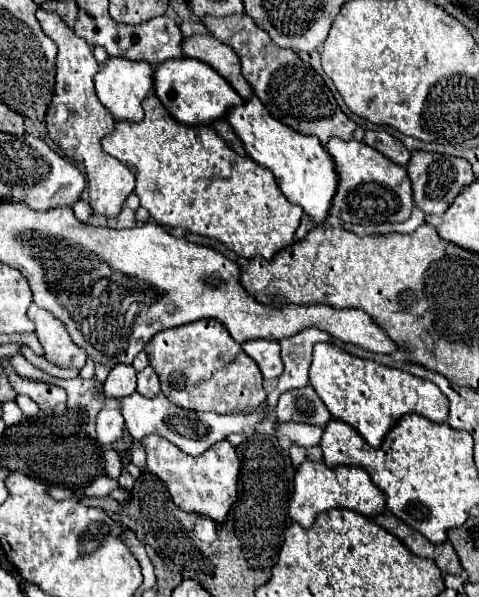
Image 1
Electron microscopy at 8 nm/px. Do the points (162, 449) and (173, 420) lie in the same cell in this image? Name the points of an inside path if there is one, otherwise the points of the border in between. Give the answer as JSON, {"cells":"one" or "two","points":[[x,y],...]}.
{"cells":"two","points":[[139,441],[142,441],[142,438],[150,434],[157,434],[166,438],[166,440],[180,448],[183,453],[190,456],[196,457],[203,453]]}

